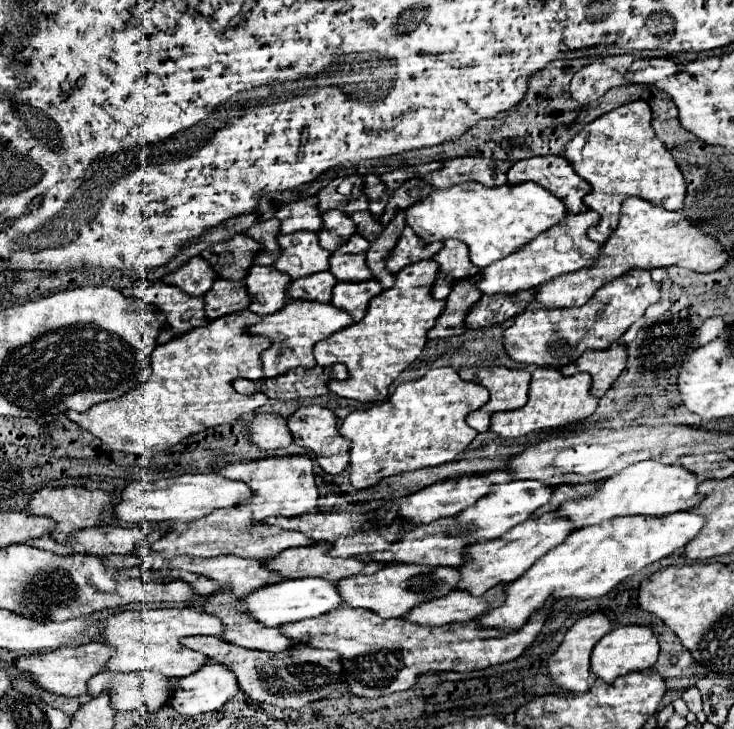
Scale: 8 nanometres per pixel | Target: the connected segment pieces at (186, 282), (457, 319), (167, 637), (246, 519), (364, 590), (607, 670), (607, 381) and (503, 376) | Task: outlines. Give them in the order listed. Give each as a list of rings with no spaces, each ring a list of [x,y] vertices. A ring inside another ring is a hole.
[[[191,257],[187,263],[183,263],[177,271],[167,273],[161,281],[167,285],[175,285],[181,291],[189,295],[201,297],[203,293],[209,291],[211,283],[217,279],[217,273],[211,269],[209,263],[201,257]]]
[[[475,277],[457,281],[453,285],[449,297],[445,299],[445,309],[441,317],[437,317],[437,325],[427,333],[429,339],[437,337],[451,337],[451,335],[461,335],[465,331],[465,315],[471,309],[471,305],[481,297],[481,293],[475,287]]]
[[[193,605],[121,611],[105,621],[105,631],[103,631],[105,643],[113,645],[117,649],[115,657],[109,659],[107,669],[109,671],[127,671],[127,673],[129,671],[157,671],[157,673],[163,673],[167,677],[187,677],[189,673],[195,673],[197,669],[207,665],[209,659],[205,655],[181,645],[181,639],[191,637],[191,635],[217,635],[217,637],[221,637],[221,633],[225,633],[225,625],[221,625],[221,621],[217,621],[217,617],[209,617],[209,613],[205,613],[203,609],[197,609]]]
[[[235,507],[233,511],[213,511],[209,517],[203,517],[201,521],[193,523],[175,523],[173,529],[161,537],[155,543],[143,541],[137,549],[139,555],[147,553],[161,553],[165,559],[171,559],[175,555],[191,555],[191,557],[215,557],[215,555],[237,555],[243,559],[259,559],[265,561],[269,557],[277,557],[277,553],[297,547],[297,545],[315,545],[315,541],[309,541],[303,533],[287,531],[275,525],[257,523],[251,517],[251,511],[245,507]]]
[[[389,565],[375,575],[353,575],[343,581],[337,581],[337,587],[345,605],[363,607],[363,609],[375,611],[383,619],[391,619],[391,617],[403,617],[405,613],[409,613],[409,609],[413,609],[413,605],[421,605],[435,597],[445,597],[447,593],[457,589],[459,579],[461,579],[459,567],[429,569],[429,565],[425,567],[423,565]]]
[[[625,625],[609,631],[605,637],[601,637],[591,653],[591,673],[607,683],[613,683],[615,677],[631,673],[631,671],[643,671],[649,669],[659,655],[659,643],[651,627],[647,625]]]
[[[613,343],[609,349],[587,349],[575,363],[575,371],[587,371],[591,373],[591,393],[595,397],[601,397],[611,383],[619,377],[619,373],[625,369],[627,353],[619,343]]]
[[[463,367],[459,369],[459,375],[463,379],[473,379],[489,389],[491,399],[481,409],[469,413],[467,425],[475,431],[487,431],[489,429],[489,417],[497,411],[511,411],[519,409],[527,403],[527,389],[531,381],[531,373],[527,369],[509,369],[509,367],[479,367],[475,371]]]

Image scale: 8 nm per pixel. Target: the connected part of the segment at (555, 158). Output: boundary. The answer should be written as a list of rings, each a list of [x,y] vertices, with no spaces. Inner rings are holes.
[[[545,155],[545,157],[531,157],[521,159],[511,165],[507,171],[509,183],[525,183],[535,181],[555,197],[559,197],[567,213],[583,213],[587,211],[583,197],[591,191],[589,183],[579,177],[571,163],[561,155]]]

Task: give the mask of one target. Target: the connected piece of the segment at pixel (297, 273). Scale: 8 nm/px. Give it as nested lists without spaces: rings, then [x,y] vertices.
[[[297,231],[279,235],[277,243],[281,243],[281,253],[273,267],[281,273],[287,273],[291,279],[329,269],[331,251],[325,251],[317,245],[317,233]]]

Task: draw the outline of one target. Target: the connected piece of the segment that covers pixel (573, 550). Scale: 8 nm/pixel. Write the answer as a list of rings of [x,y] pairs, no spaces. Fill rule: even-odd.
[[[677,511],[665,517],[615,517],[613,521],[591,525],[589,529],[577,529],[561,545],[537,559],[527,573],[515,579],[507,589],[505,603],[481,615],[479,623],[483,627],[511,631],[519,629],[533,611],[541,609],[549,595],[555,595],[557,599],[601,597],[623,579],[639,573],[643,567],[683,549],[703,527],[703,515]]]

